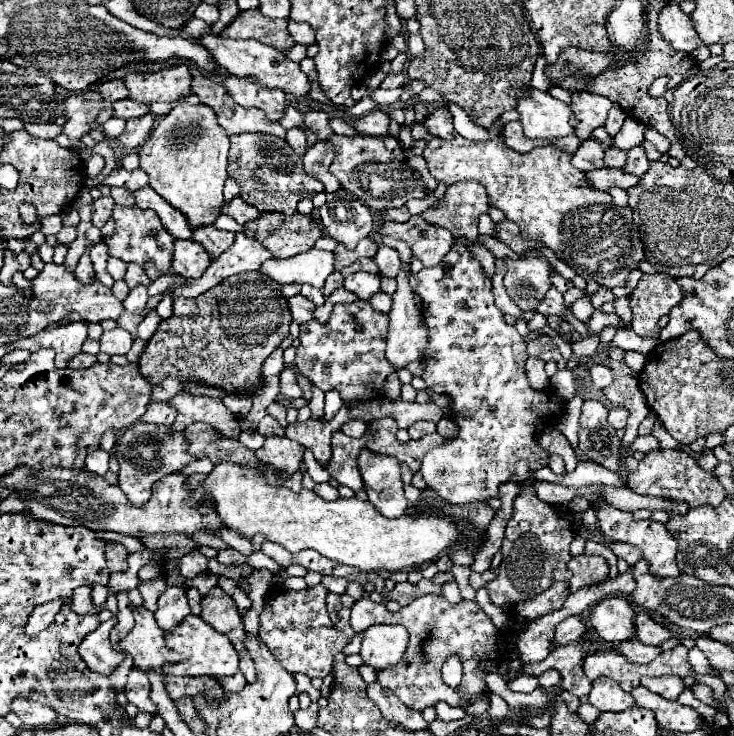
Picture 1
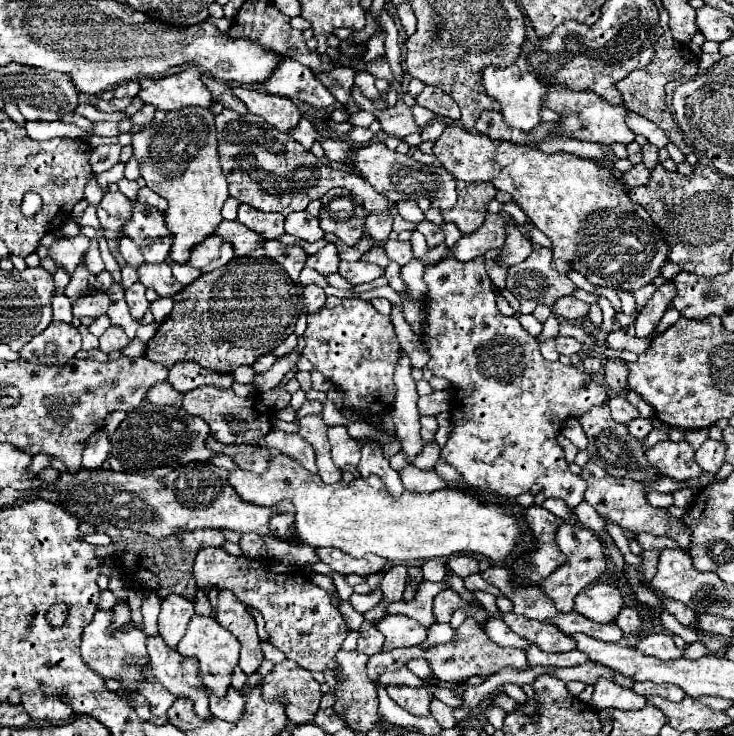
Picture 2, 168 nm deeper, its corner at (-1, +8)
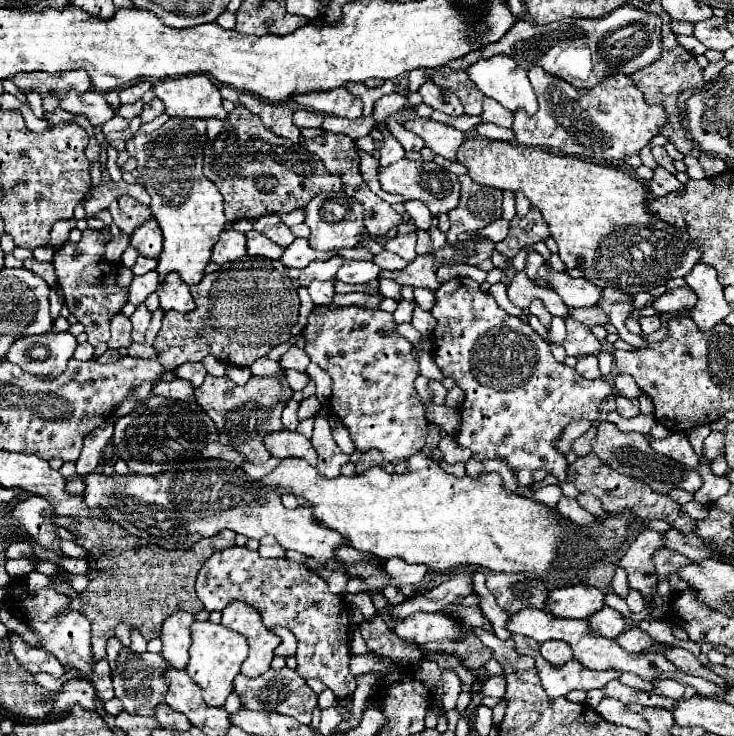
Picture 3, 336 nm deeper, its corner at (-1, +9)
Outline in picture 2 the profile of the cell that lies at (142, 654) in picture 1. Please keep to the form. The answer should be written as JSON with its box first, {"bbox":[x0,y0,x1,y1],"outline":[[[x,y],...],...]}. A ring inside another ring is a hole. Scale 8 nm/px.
{"bbox":[143,636,213,720],"outline":[[[151,636],[147,638],[147,652],[149,652],[149,664],[147,668],[143,670],[143,674],[147,676],[147,680],[151,682],[159,682],[163,684],[171,694],[175,694],[177,698],[189,698],[193,702],[193,710],[199,718],[203,720],[213,720],[213,714],[209,712],[209,698],[207,698],[207,690],[205,690],[205,684],[201,682],[199,678],[199,666],[195,660],[187,660],[187,658],[181,658],[179,652],[171,650],[161,636]]]}

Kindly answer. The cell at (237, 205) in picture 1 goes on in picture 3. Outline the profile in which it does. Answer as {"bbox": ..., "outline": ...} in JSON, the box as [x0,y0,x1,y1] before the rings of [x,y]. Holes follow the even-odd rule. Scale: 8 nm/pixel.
{"bbox":[251,213,293,247],"outline":[[[277,213],[273,215],[263,215],[263,217],[257,217],[251,221],[253,223],[253,229],[259,231],[261,235],[269,237],[271,241],[275,241],[279,247],[285,247],[289,243],[293,243],[293,233],[289,231],[289,227],[281,221],[281,217]]]}

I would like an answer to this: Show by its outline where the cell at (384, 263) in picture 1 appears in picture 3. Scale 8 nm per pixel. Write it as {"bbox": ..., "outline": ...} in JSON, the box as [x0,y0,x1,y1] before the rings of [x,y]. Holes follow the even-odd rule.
{"bbox":[385,233,417,261],"outline":[[[415,233],[405,235],[405,237],[399,237],[397,235],[397,237],[393,237],[393,239],[389,239],[385,243],[385,249],[397,253],[405,261],[413,261],[413,257],[415,257],[415,241],[417,241],[417,235]]]}

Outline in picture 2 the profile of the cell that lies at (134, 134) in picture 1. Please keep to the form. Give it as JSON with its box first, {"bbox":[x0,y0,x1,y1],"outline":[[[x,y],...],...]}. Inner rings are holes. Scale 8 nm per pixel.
{"bbox":[131,104,157,128],"outline":[[[145,104],[137,114],[133,114],[131,116],[131,120],[133,120],[133,124],[137,126],[137,128],[143,128],[143,126],[147,126],[151,120],[153,120],[153,114],[155,114],[155,110],[157,108],[153,108],[153,104]]]}

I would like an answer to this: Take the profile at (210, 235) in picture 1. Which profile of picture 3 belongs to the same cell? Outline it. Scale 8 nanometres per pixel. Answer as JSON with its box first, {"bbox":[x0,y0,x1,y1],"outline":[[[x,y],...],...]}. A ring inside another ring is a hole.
{"bbox":[247,231,281,259],"outline":[[[247,231],[247,253],[257,255],[257,257],[267,257],[267,259],[279,259],[281,257],[281,247],[269,241],[267,237],[259,235],[257,231]]]}

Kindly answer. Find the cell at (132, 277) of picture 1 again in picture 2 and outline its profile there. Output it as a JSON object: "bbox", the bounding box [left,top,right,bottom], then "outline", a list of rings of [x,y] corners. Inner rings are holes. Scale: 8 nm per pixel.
{"bbox":[137,262,183,298],"outline":[[[167,262],[163,264],[145,264],[137,268],[139,272],[139,282],[145,288],[153,288],[159,296],[169,296],[173,298],[175,294],[179,294],[183,290],[183,284],[179,284],[173,278],[171,266]]]}

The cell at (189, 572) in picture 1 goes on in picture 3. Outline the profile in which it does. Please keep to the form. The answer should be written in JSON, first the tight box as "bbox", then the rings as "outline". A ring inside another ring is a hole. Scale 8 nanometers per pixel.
{"bbox":[195,547,357,699],"outline":[[[229,547],[223,551],[213,553],[201,567],[197,575],[197,585],[195,585],[197,597],[205,605],[207,611],[221,611],[229,601],[237,599],[243,601],[251,607],[255,607],[262,617],[264,625],[267,627],[287,627],[295,637],[297,637],[297,673],[303,679],[319,679],[325,683],[339,699],[347,697],[355,691],[357,683],[353,673],[349,671],[349,609],[347,603],[341,595],[333,595],[327,589],[325,579],[321,579],[317,573],[307,569],[303,563],[291,561],[291,559],[263,559],[259,557],[257,551],[249,551],[245,547]]]}

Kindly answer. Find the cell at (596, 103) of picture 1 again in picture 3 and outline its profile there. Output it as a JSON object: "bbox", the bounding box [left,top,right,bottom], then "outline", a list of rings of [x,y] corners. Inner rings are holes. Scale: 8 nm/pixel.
{"bbox":[511,67,665,163],"outline":[[[537,67],[529,69],[529,79],[531,79],[531,85],[537,95],[539,111],[531,119],[527,119],[523,109],[515,113],[515,125],[511,129],[513,129],[519,145],[553,147],[565,155],[581,155],[593,163],[621,161],[627,155],[637,155],[649,143],[649,139],[659,133],[659,125],[665,123],[665,111],[661,111],[661,105],[647,105],[643,101],[643,93],[633,85],[633,81],[627,75],[621,75],[621,73],[607,77],[601,85],[597,85],[589,91],[577,89],[577,87],[569,85],[567,81],[561,81]]]}

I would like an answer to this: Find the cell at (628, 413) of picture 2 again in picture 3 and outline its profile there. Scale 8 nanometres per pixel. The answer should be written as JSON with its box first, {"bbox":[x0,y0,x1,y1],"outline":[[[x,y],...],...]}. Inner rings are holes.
{"bbox":[617,397,639,417],"outline":[[[617,397],[617,411],[621,417],[637,417],[639,415],[639,401],[637,399],[627,399],[627,397]]]}

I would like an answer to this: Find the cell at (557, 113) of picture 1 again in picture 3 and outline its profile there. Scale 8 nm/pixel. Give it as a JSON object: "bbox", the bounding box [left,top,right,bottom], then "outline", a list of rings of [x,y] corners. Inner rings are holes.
{"bbox":[467,55,537,117],"outline":[[[505,55],[479,59],[467,69],[467,73],[485,97],[495,99],[511,113],[525,109],[529,117],[535,115],[537,101],[527,71],[517,67],[513,59]]]}

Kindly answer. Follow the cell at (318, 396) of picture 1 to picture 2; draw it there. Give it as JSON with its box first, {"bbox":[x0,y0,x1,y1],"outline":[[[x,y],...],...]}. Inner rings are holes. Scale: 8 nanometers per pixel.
{"bbox":[297,400,323,418],"outline":[[[305,400],[303,406],[297,410],[297,418],[303,418],[303,416],[309,416],[309,414],[319,414],[323,410],[323,404],[317,402],[317,400]]]}

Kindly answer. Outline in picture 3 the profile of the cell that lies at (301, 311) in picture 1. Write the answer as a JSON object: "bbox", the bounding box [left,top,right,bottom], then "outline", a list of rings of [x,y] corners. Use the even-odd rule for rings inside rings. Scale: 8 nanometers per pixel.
{"bbox":[309,281,333,305],"outline":[[[311,281],[309,295],[317,305],[329,305],[333,301],[333,281]]]}

